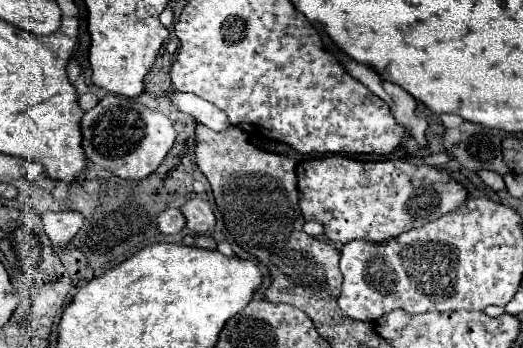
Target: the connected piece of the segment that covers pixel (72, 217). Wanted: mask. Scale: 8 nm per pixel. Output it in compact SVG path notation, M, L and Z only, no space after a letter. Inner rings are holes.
M73 209L45 211L41 215L43 229L53 245L67 245L83 225L83 215Z

